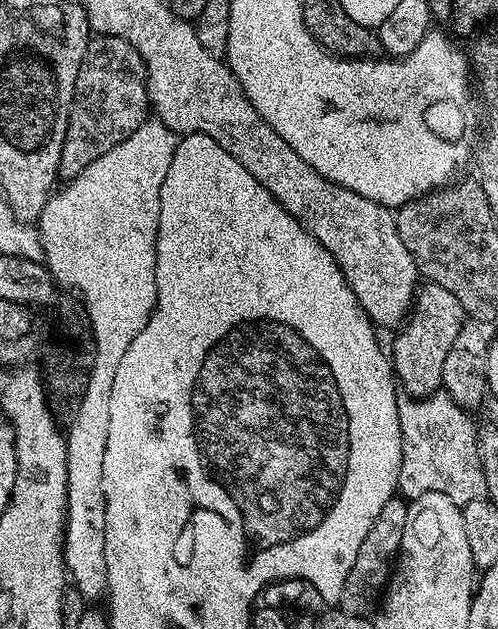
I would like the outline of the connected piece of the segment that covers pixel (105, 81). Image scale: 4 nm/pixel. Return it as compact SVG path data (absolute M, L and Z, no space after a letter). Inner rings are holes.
M94 34L87 45L87 53L79 65L79 77L75 77L75 93L69 110L67 133L63 137L61 154L62 180L79 177L91 161L103 157L119 141L131 137L150 118L149 80L145 77L143 57L123 37Z

